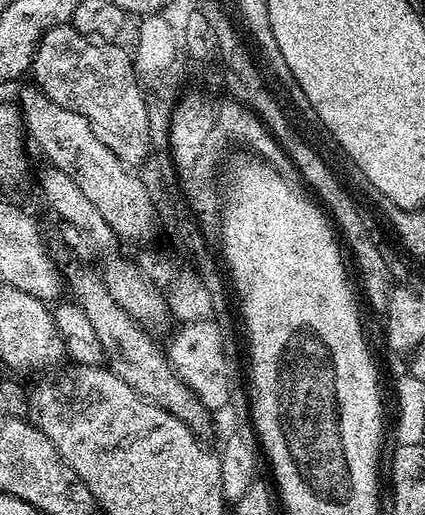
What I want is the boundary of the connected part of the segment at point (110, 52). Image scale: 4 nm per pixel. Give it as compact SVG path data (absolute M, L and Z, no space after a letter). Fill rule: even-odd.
M71 26L52 28L41 38L32 58L30 72L36 75L35 87L46 93L58 106L82 114L82 118L90 122L96 137L110 146L110 150L114 150L124 164L140 166L148 160L154 148L150 107L144 101L145 95L136 79L133 57L128 57L118 45L116 42L97 42Z

